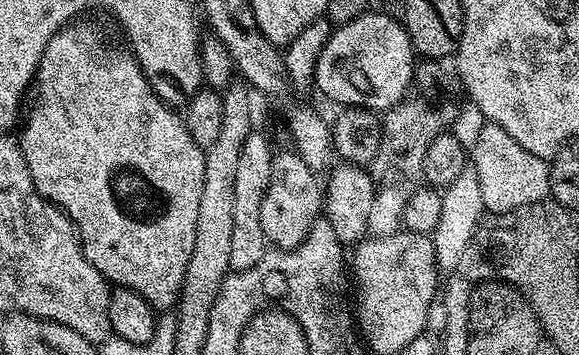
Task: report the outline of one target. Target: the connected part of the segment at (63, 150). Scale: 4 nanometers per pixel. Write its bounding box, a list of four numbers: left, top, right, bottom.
[20,22,206,310]

